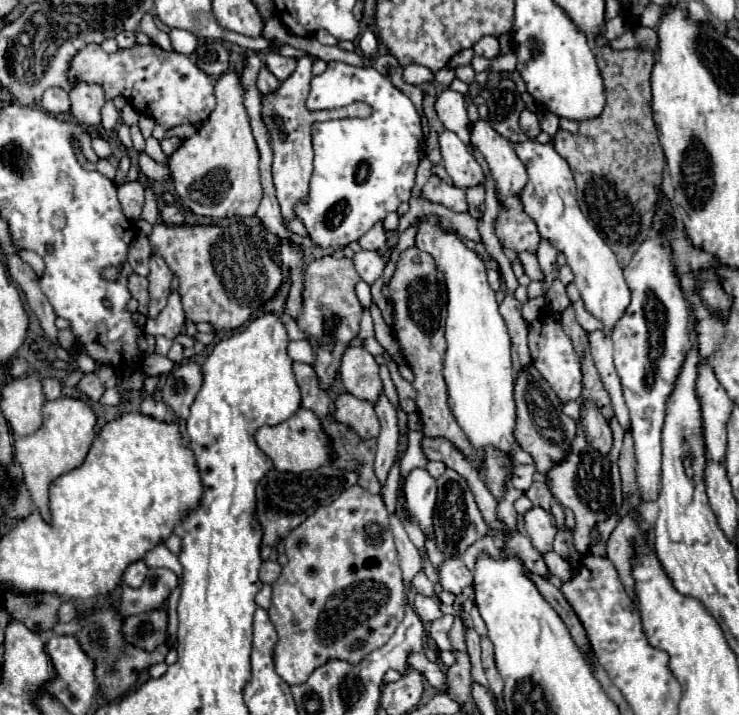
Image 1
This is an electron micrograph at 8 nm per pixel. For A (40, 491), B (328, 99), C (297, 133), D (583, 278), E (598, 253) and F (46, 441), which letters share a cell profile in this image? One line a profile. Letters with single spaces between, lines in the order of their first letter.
A F
B
C
D E

